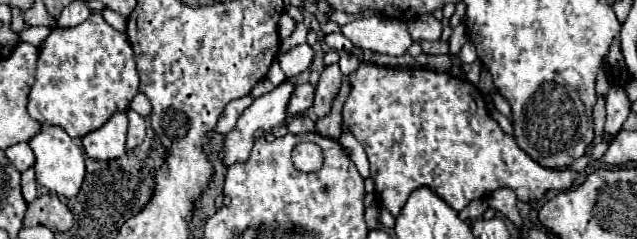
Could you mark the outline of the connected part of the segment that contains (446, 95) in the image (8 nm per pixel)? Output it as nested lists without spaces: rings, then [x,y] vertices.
[[[361,63],[361,67],[349,75],[349,81],[351,81],[351,93],[345,101],[345,107],[343,107],[343,129],[349,129],[353,131],[355,139],[365,147],[367,151],[367,157],[369,157],[369,163],[371,163],[371,177],[375,179],[375,189],[381,197],[381,203],[389,209],[389,213],[393,217],[399,215],[401,207],[405,205],[407,197],[411,195],[411,191],[415,191],[417,187],[423,187],[427,185],[429,189],[433,189],[441,199],[445,199],[455,211],[461,211],[465,209],[473,199],[487,199],[495,189],[499,187],[511,187],[515,193],[517,193],[517,199],[529,203],[529,205],[535,205],[539,203],[547,191],[563,191],[563,189],[569,189],[577,179],[579,179],[579,173],[577,171],[571,171],[571,169],[543,169],[543,165],[539,165],[537,161],[531,161],[531,157],[527,157],[527,153],[523,153],[523,149],[519,149],[519,145],[515,143],[515,139],[507,133],[501,131],[501,127],[493,121],[493,117],[489,115],[487,111],[487,105],[485,105],[485,97],[483,93],[469,81],[465,79],[459,79],[459,77],[453,77],[451,73],[437,73],[433,69],[417,69],[417,67],[411,67],[409,69],[391,69],[391,67],[379,67],[379,65],[371,65],[371,63]]]

